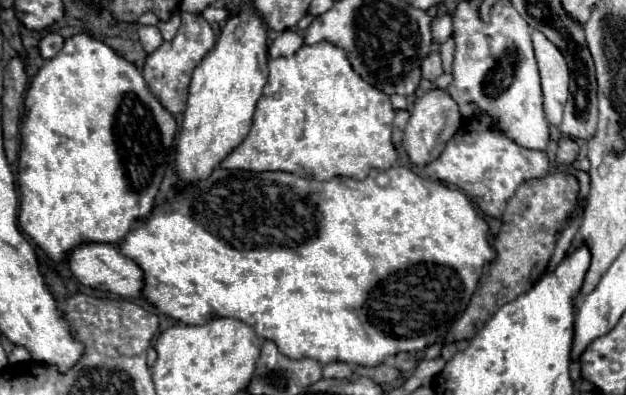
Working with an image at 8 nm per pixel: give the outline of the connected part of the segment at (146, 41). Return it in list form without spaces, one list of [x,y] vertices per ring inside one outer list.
[[[139,26],[139,40],[145,52],[155,52],[163,42],[157,26]]]

